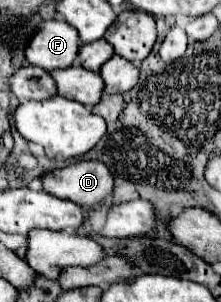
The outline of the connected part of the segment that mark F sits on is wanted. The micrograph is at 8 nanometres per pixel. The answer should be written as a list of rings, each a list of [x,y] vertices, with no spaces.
[[[62,19],[44,21],[26,49],[26,59],[46,71],[64,69],[76,63],[80,45],[80,37],[72,25]]]

